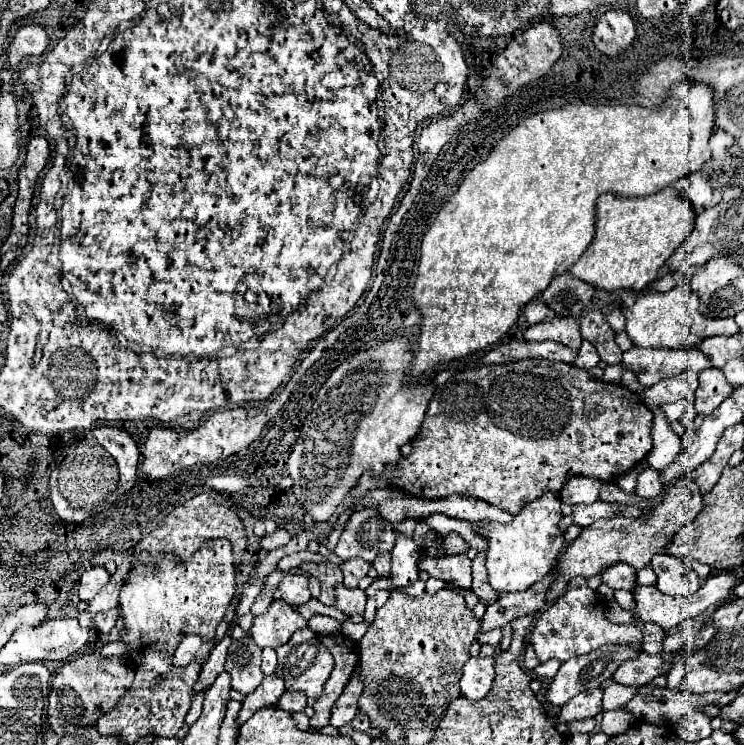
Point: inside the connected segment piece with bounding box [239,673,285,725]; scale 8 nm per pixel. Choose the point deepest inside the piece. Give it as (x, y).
(271, 687)

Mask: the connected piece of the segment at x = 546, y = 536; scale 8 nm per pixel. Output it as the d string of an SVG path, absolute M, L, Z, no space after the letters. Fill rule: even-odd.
M545 491L539 499L525 503L523 509L507 525L497 521L461 521L467 523L475 533L485 535L489 539L487 571L491 587L501 593L511 593L511 591L525 591L533 583L541 581L553 569L553 563L565 541L563 531L557 527L561 517L563 513L559 495Z

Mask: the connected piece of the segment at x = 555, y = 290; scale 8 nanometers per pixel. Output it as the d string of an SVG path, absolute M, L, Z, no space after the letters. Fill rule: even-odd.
M563 273L553 277L549 287L541 293L547 307L555 311L557 317L575 317L579 319L583 311L591 305L593 299L593 285L583 283L581 279L573 277L571 273Z

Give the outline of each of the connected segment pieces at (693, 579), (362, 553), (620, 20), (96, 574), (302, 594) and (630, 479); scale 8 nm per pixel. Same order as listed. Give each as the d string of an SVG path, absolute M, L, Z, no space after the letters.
M659 553L651 559L651 569L657 575L657 589L667 595L693 595L699 591L703 581L697 573L683 561L667 553Z
M365 511L353 513L349 523L343 529L343 535L337 543L335 553L347 561L353 557L361 557L369 563L377 555L385 555L393 549L395 535L393 527L383 517L365 517Z
M605 11L599 17L599 23L593 33L593 43L601 53L615 57L623 49L627 49L633 39L635 25L625 11Z
M91 567L89 571L85 571L79 579L78 596L80 600L88 603L93 599L93 595L109 581L109 573L105 571L105 567Z
M287 573L287 575L281 579L281 583L279 583L279 587L277 587L273 599L283 599L283 601L287 601L291 607L301 607L301 605L305 605L305 603L311 599L307 577Z
M635 467L633 471L629 471L627 475L621 475L619 479L617 479L617 487L623 491L623 493L627 493L627 495L635 495L635 479L637 479L637 471L639 471L641 467Z

